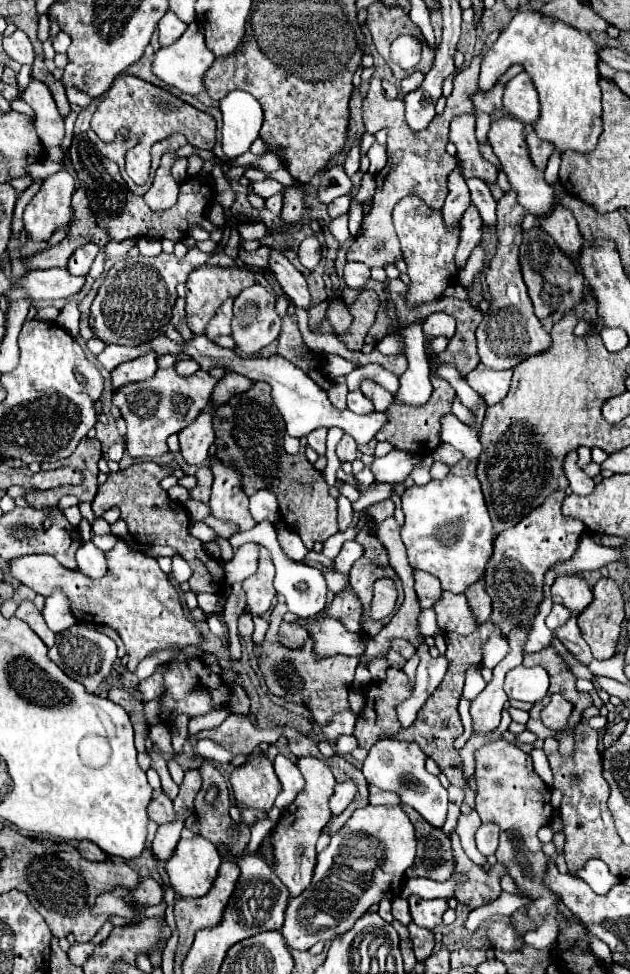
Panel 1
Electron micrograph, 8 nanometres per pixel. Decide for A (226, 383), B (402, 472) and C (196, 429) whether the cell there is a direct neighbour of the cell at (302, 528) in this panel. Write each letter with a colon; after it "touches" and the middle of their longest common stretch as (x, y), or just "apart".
A: touches (236, 393)
B: apart
C: touches (213, 426)

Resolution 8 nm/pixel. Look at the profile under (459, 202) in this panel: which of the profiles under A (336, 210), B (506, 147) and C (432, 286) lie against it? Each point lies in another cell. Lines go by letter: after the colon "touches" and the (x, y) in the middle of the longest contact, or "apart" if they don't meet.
A: apart
B: apart
C: touches (445, 221)

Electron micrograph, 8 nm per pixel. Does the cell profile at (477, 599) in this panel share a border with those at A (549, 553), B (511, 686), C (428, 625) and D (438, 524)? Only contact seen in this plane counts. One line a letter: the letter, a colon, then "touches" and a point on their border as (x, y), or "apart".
A: touches (488, 596)
B: apart
C: apart
D: touches (472, 583)

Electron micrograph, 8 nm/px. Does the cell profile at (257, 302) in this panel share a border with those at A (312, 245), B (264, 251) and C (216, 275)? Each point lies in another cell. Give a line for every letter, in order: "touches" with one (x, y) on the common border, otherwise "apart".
A: apart
B: apart
C: touches (243, 289)

